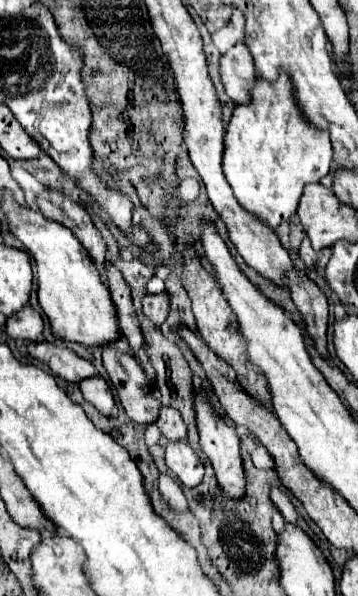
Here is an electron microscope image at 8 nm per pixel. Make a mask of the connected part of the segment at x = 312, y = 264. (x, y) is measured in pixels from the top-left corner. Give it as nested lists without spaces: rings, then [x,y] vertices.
[[[305,238],[305,240],[301,242],[299,256],[301,256],[301,260],[305,262],[307,268],[313,268],[313,270],[317,270],[317,272],[323,272],[323,270],[325,270],[325,264],[327,264],[327,260],[329,260],[329,256],[331,256],[331,248],[313,250],[311,242]]]

